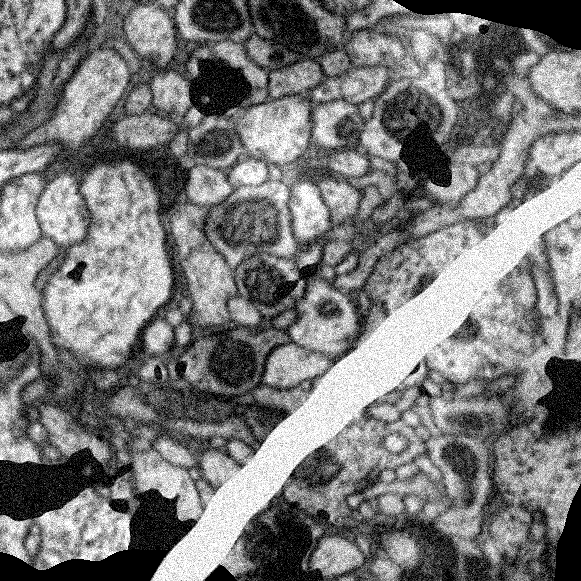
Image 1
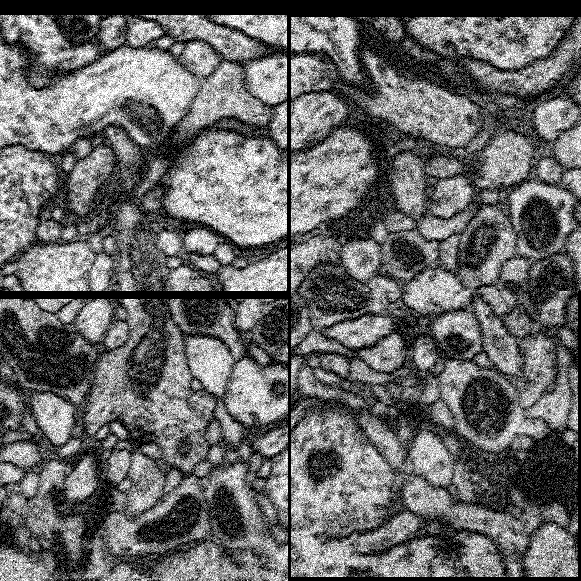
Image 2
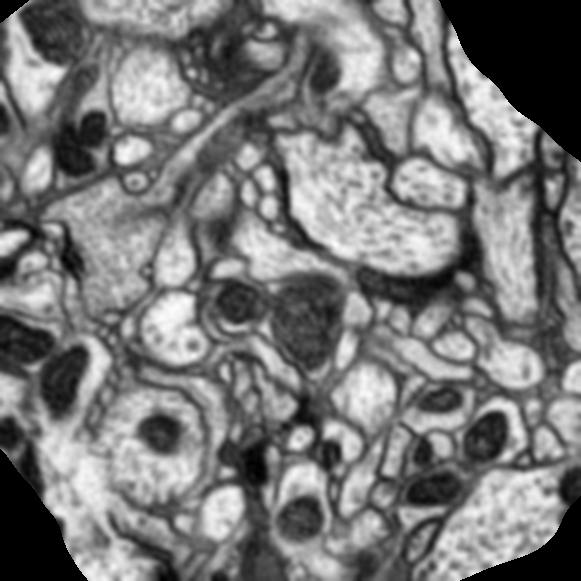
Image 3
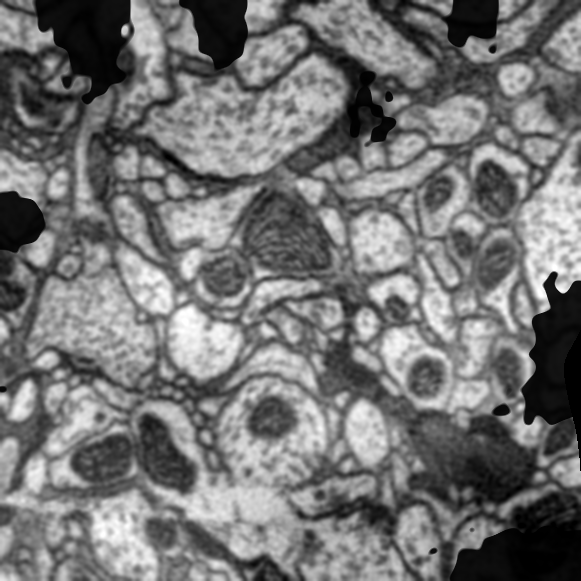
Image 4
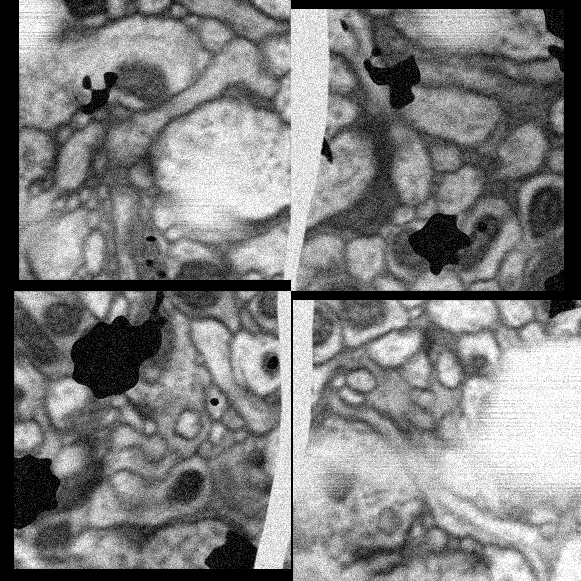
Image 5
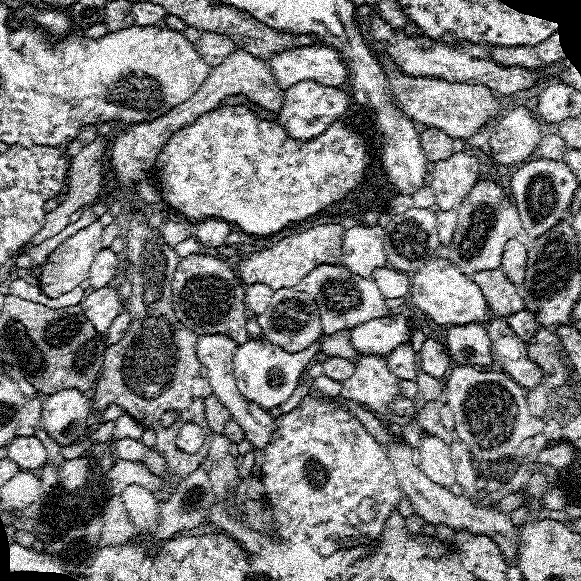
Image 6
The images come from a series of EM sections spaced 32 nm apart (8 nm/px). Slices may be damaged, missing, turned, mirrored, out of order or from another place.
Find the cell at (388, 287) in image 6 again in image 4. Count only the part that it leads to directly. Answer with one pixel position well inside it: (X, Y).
(336, 229)

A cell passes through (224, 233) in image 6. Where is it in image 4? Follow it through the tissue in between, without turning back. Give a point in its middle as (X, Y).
(153, 168)

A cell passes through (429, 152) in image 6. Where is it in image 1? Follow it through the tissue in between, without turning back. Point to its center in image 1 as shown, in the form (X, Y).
(139, 101)

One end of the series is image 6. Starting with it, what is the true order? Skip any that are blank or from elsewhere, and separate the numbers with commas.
6, 5, 1, 2, 3, 4

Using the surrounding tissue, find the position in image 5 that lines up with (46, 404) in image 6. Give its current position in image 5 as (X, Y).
(52, 391)

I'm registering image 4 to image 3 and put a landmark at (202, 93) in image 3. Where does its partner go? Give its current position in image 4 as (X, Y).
(49, 157)

